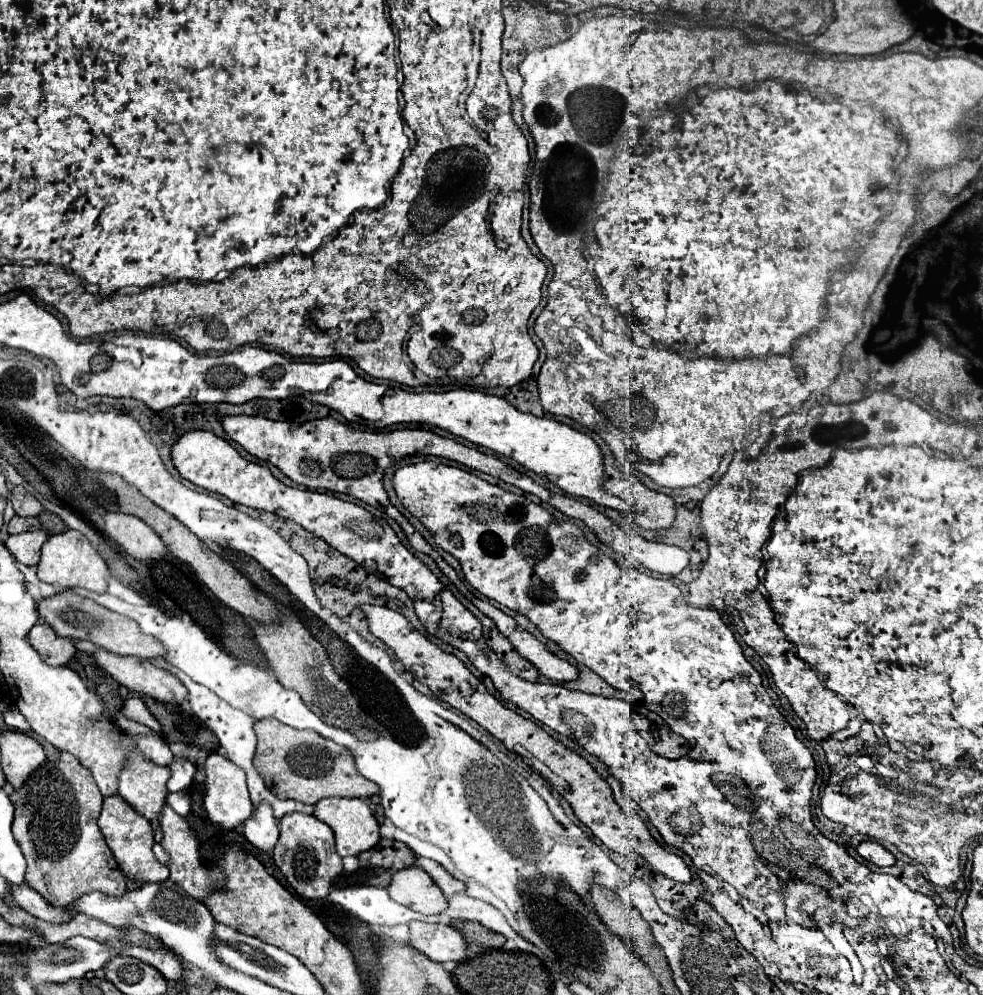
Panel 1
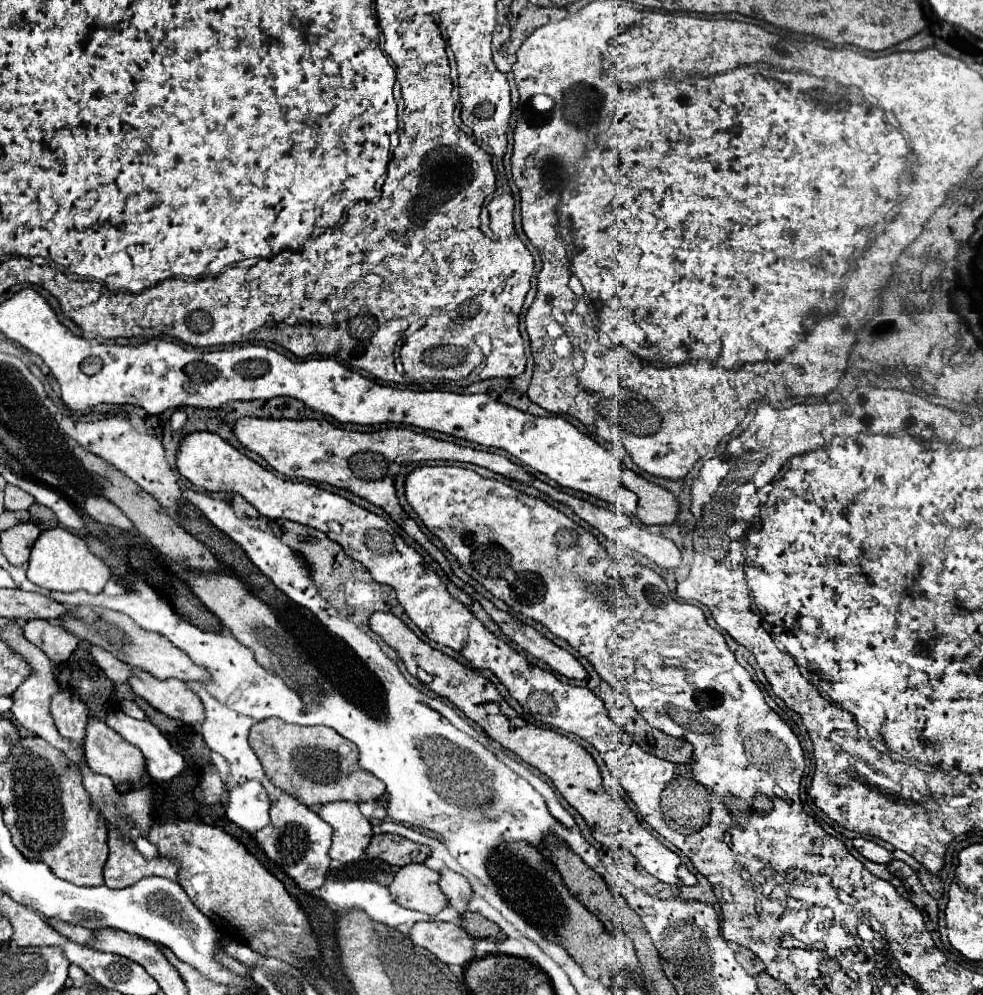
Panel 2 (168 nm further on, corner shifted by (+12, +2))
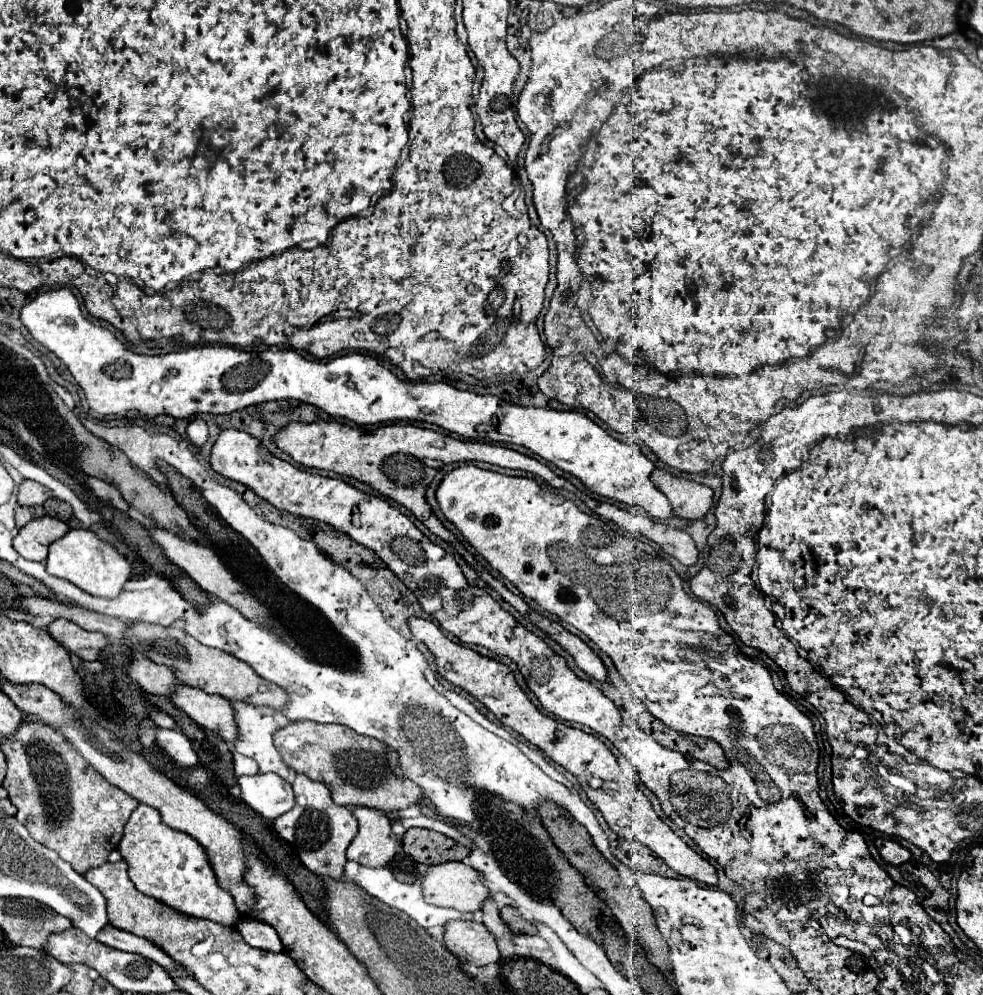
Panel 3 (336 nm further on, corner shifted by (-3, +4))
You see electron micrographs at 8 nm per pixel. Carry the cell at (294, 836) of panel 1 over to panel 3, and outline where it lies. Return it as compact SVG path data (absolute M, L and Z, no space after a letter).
M297 774L293 782L293 790L295 790L295 806L275 820L273 826L277 834L285 842L293 844L301 862L313 874L319 874L323 878L333 878L333 880L343 878L343 868L347 862L345 850L351 844L353 836L357 834L357 820L351 808L335 804L331 798L329 786L323 782L315 782L305 774Z

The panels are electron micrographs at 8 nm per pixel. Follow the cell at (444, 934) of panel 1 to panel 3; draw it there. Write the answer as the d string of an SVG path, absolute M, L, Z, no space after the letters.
M449 922L445 926L445 946L463 962L475 966L487 966L501 960L493 934L479 922Z

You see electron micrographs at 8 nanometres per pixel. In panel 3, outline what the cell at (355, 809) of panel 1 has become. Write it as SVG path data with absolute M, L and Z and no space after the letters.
M365 806L355 808L353 814L359 820L359 832L353 838L353 844L347 848L347 860L371 868L387 866L401 846L399 838L391 830L387 814Z

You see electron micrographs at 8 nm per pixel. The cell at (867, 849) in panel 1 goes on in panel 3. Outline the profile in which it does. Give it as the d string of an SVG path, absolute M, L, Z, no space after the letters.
M883 838L879 842L879 854L887 864L893 864L893 866L905 864L911 858L911 852L907 848L903 848L901 844L897 844L895 840L889 840L889 838Z

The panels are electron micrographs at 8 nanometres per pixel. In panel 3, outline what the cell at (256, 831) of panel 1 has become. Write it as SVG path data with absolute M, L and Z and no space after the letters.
M275 774L239 776L239 786L241 798L267 820L279 818L295 804L291 784Z

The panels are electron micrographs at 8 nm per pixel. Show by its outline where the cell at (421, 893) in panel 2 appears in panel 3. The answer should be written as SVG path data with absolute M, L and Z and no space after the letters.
M463 862L431 866L423 878L423 898L433 906L449 906L459 912L477 912L491 896L475 868Z

